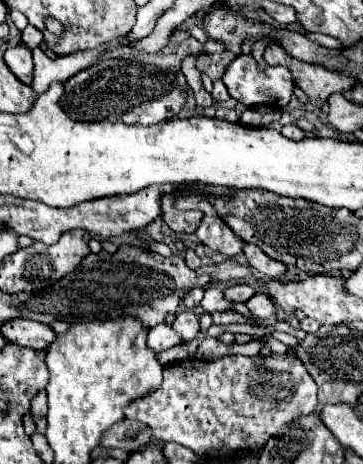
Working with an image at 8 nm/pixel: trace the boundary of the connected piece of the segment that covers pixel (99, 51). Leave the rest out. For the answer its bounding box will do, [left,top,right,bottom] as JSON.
[31,43,107,97]

